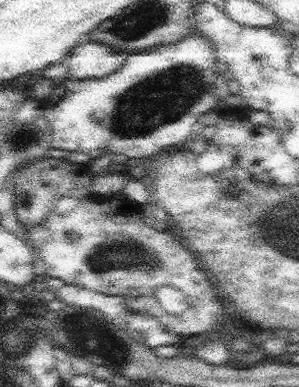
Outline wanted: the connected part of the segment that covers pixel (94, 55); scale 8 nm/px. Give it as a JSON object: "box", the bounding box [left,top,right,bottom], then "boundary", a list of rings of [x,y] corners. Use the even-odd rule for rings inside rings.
{"box":[64,39,127,80],"boundary":[[[86,39],[70,52],[64,63],[71,80],[101,79],[123,67],[127,56],[119,48]]]}

